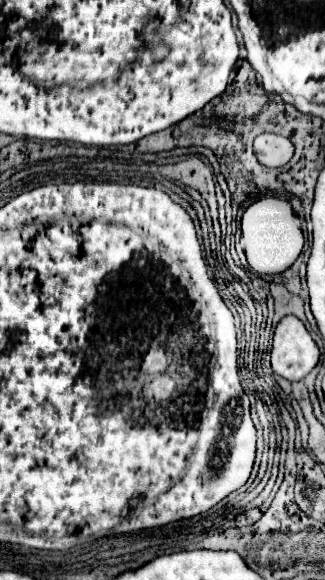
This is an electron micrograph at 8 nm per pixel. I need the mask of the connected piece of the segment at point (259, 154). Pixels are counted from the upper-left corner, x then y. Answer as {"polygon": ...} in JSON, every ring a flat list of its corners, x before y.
{"polygon":[[260,134,254,140,254,154,260,164,270,168,280,168,294,156,294,144,278,134]]}

